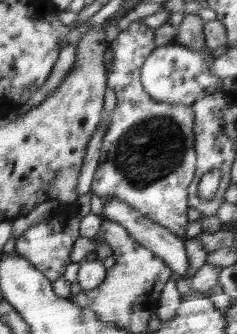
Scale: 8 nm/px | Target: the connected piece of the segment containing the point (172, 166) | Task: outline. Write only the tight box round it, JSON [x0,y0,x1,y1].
[92,21,196,241]

